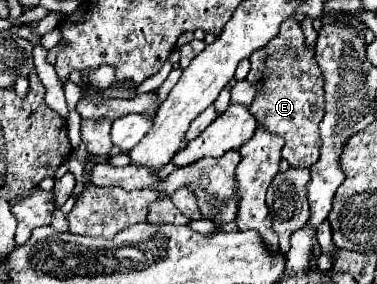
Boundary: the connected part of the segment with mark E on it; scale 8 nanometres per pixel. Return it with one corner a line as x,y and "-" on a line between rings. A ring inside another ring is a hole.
292,17
282,21
278,35
250,57
248,83
256,85
256,97
248,107
258,123
284,139
282,157
294,167
310,167
320,155
318,125
324,117
324,77
314,61
314,49
306,45
300,23

